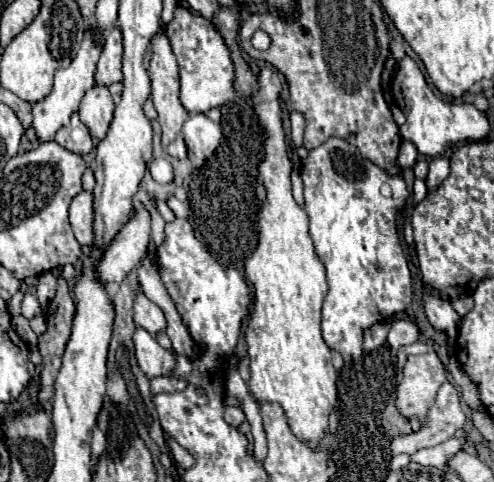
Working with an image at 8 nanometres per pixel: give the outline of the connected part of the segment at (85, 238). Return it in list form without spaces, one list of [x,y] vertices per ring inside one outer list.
[[[82,190],[70,204],[70,224],[80,244],[92,244],[92,192]]]

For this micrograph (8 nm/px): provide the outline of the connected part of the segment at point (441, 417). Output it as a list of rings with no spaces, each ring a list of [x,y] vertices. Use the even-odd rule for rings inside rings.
[[[446,382],[438,396],[434,406],[428,412],[426,422],[420,426],[418,432],[400,434],[394,436],[390,442],[390,456],[396,454],[414,454],[420,448],[432,448],[456,434],[456,430],[464,428],[468,416],[464,408],[460,406],[460,396],[456,388]]]

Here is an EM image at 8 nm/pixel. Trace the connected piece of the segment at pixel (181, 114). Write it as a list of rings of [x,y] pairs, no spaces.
[[[156,34],[152,38],[152,60],[148,64],[148,72],[152,76],[152,100],[154,100],[154,108],[158,112],[158,122],[162,128],[162,146],[170,156],[186,158],[186,144],[180,134],[180,128],[184,120],[188,118],[188,112],[178,98],[178,92],[180,92],[178,90],[178,64],[176,64],[176,58],[172,54],[166,34]]]

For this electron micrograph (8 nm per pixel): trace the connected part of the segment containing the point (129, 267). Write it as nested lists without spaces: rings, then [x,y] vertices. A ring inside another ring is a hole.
[[[134,204],[134,216],[120,230],[114,242],[104,250],[104,256],[96,268],[102,282],[122,282],[146,256],[150,242],[150,210],[142,204]]]

